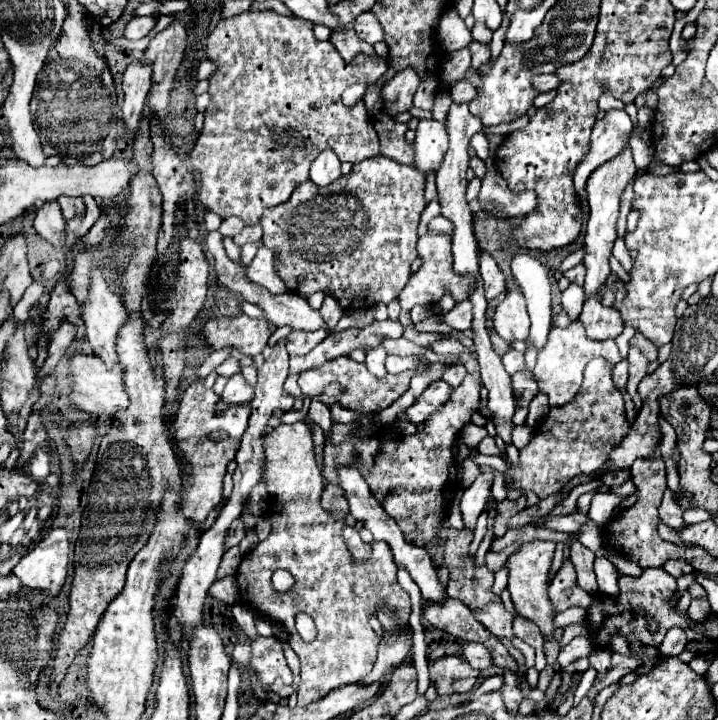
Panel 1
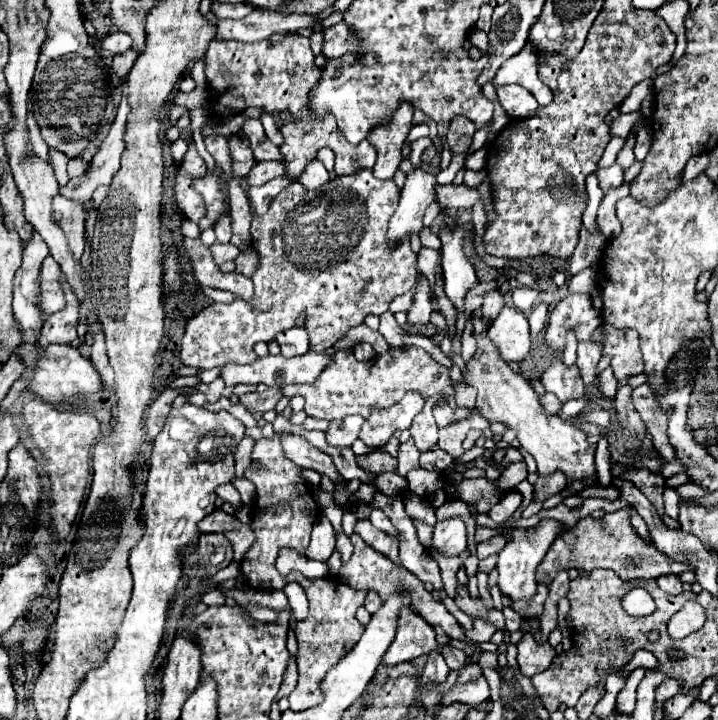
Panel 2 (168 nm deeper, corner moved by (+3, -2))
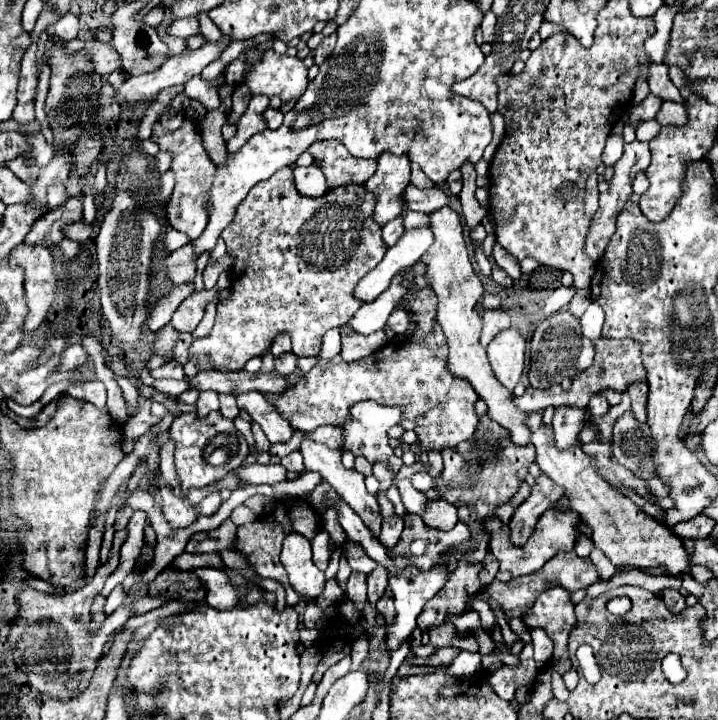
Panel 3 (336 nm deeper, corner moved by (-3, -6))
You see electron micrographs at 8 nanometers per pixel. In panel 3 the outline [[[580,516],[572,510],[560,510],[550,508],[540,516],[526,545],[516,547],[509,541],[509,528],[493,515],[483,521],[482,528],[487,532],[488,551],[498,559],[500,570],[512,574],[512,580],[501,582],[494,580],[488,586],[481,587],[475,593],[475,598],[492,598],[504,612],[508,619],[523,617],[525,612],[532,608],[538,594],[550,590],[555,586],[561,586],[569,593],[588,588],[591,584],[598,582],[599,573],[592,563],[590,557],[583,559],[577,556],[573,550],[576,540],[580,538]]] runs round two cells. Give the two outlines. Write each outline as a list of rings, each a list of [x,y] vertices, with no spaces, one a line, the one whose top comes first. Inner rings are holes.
[[[550,508],[540,516],[538,523],[534,527],[530,538],[528,538],[526,545],[516,547],[509,541],[509,528],[506,524],[500,521],[500,518],[493,515],[483,521],[482,528],[487,532],[488,551],[492,552],[493,556],[498,559],[500,570],[508,571],[512,577],[527,576],[532,574],[544,564],[551,560],[557,552],[571,551],[576,545],[576,540],[580,538],[580,516],[576,515],[572,510],[560,510]]]
[[[574,550],[557,552],[551,560],[548,560],[544,564],[543,568],[532,574],[513,577],[509,582],[501,582],[495,579],[488,586],[481,587],[482,590],[475,593],[475,598],[479,598],[479,596],[492,598],[500,606],[502,612],[504,612],[504,616],[508,619],[523,617],[525,612],[532,608],[538,594],[542,594],[545,590],[550,590],[555,586],[561,586],[562,589],[571,593],[576,592],[576,590],[588,588],[591,584],[598,582],[599,573],[590,557],[583,559],[576,554]]]

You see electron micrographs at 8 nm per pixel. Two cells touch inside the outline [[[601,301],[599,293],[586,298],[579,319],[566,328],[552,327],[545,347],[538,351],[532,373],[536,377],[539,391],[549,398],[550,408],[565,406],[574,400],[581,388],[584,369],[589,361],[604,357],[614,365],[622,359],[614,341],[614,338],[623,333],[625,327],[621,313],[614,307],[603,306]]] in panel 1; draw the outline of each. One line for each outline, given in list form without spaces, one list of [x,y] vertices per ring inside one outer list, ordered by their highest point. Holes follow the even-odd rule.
[[[599,293],[586,298],[579,315],[579,321],[585,327],[586,337],[594,341],[617,338],[625,327],[618,309],[603,306],[601,301]]]
[[[579,319],[566,328],[552,327],[545,347],[538,351],[536,366],[532,371],[536,377],[539,391],[549,398],[550,408],[565,406],[574,400],[581,388],[584,369],[589,361],[597,357],[608,359],[612,365],[617,364],[622,359],[614,339],[594,341],[587,338],[585,327]]]

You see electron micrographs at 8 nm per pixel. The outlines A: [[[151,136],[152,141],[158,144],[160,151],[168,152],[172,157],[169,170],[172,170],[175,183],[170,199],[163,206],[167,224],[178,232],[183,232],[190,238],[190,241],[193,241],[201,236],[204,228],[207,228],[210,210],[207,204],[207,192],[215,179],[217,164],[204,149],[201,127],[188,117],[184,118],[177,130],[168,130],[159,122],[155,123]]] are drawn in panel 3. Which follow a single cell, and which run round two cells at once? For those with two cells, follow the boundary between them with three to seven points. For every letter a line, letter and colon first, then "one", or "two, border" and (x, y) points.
A: one

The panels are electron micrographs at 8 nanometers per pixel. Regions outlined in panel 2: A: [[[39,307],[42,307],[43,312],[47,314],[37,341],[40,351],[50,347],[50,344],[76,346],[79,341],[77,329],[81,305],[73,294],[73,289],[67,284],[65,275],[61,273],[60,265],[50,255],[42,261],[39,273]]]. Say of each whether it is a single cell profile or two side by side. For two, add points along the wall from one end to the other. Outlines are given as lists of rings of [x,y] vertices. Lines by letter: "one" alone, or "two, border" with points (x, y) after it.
A: two, border (62, 274), (60, 282), (66, 301), (65, 305), (63, 308), (47, 315)

